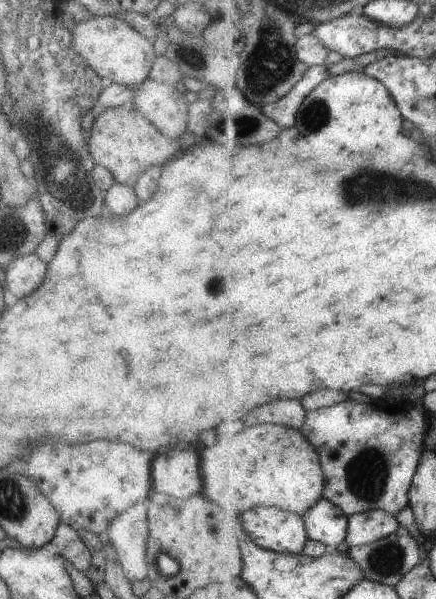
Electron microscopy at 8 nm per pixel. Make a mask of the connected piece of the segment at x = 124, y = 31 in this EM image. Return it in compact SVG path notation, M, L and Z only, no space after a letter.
M94 16L76 22L71 34L72 49L107 83L133 87L147 78L156 57L149 39L114 16Z

